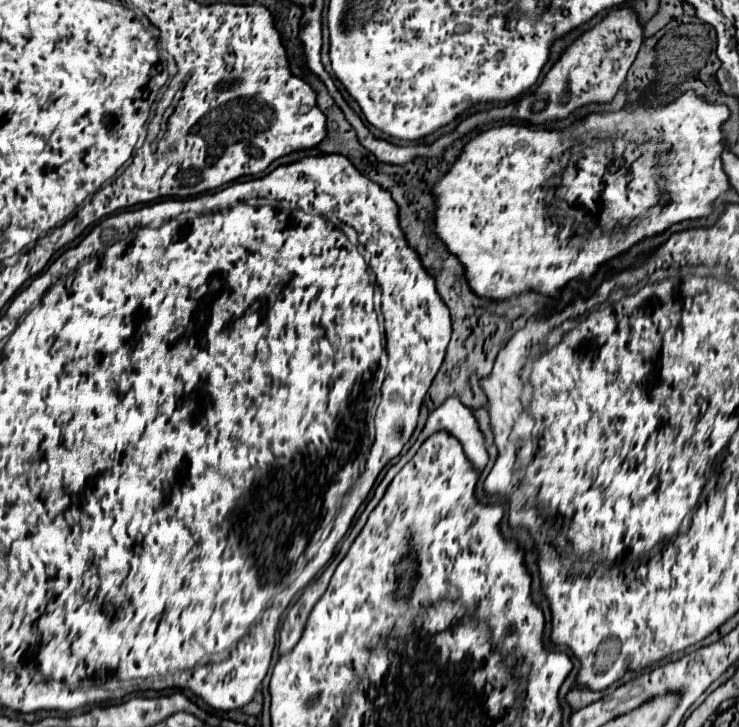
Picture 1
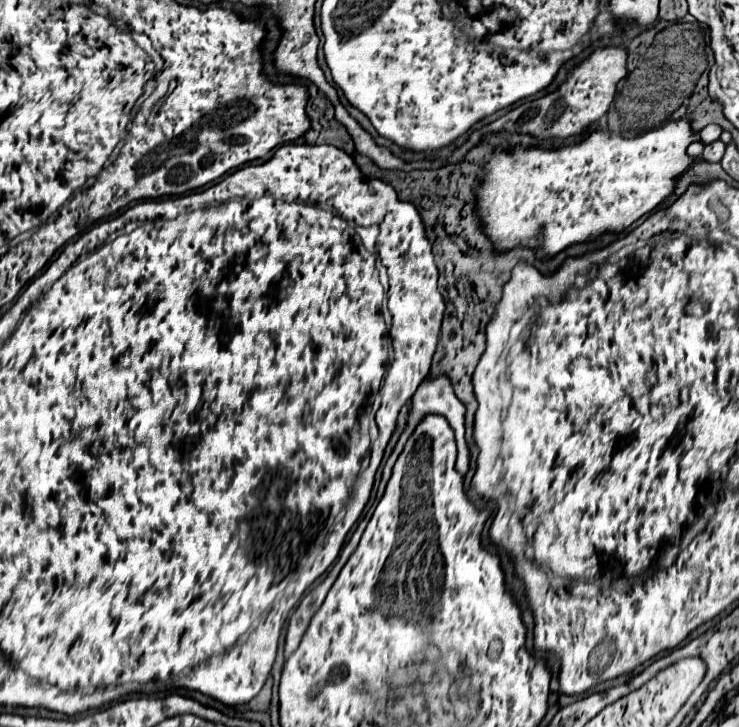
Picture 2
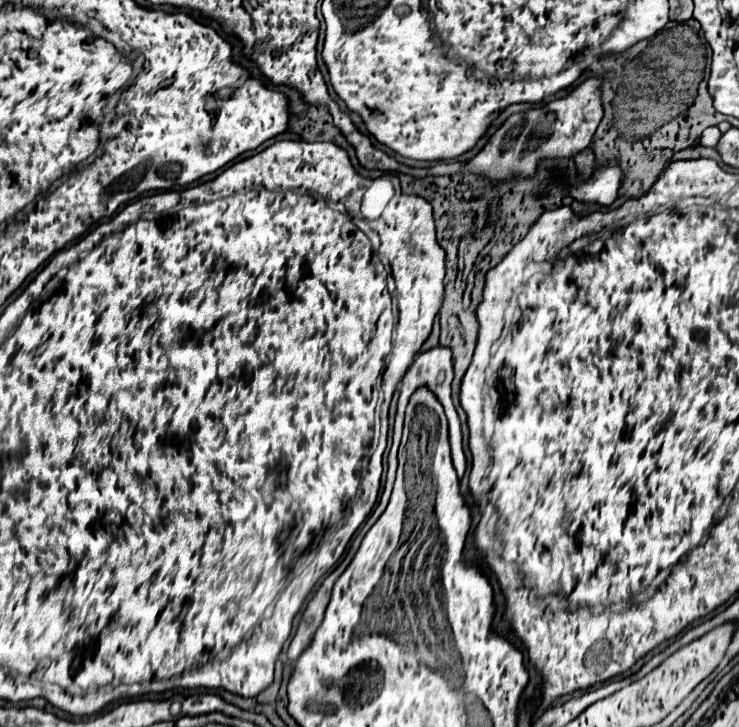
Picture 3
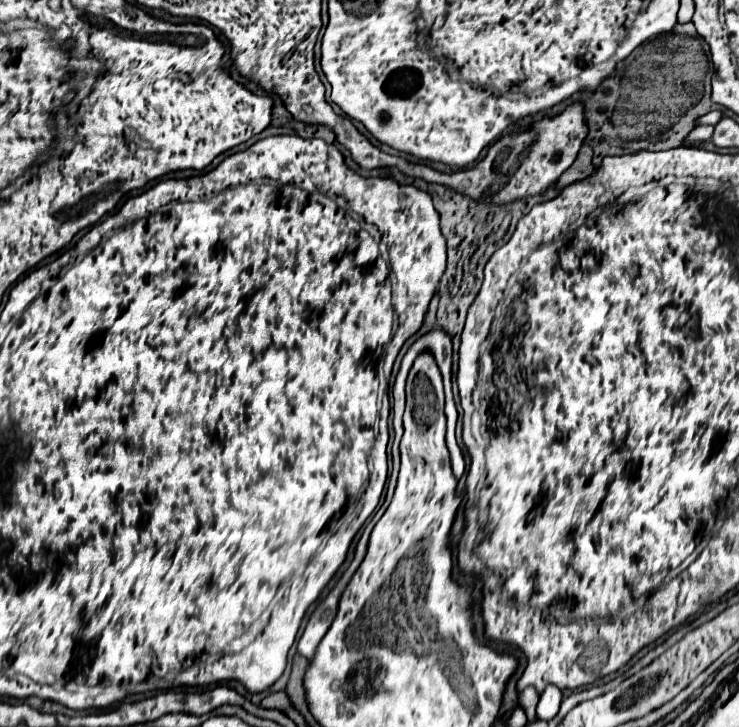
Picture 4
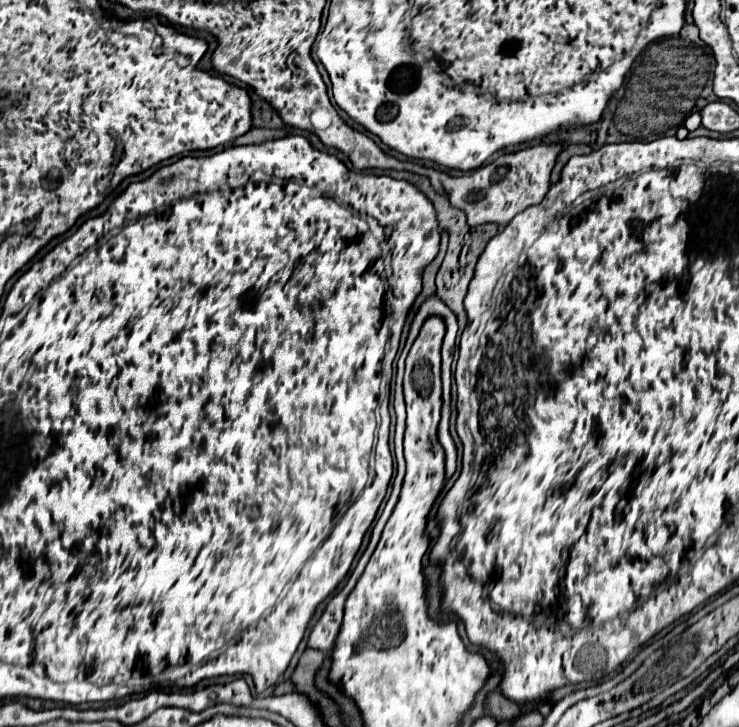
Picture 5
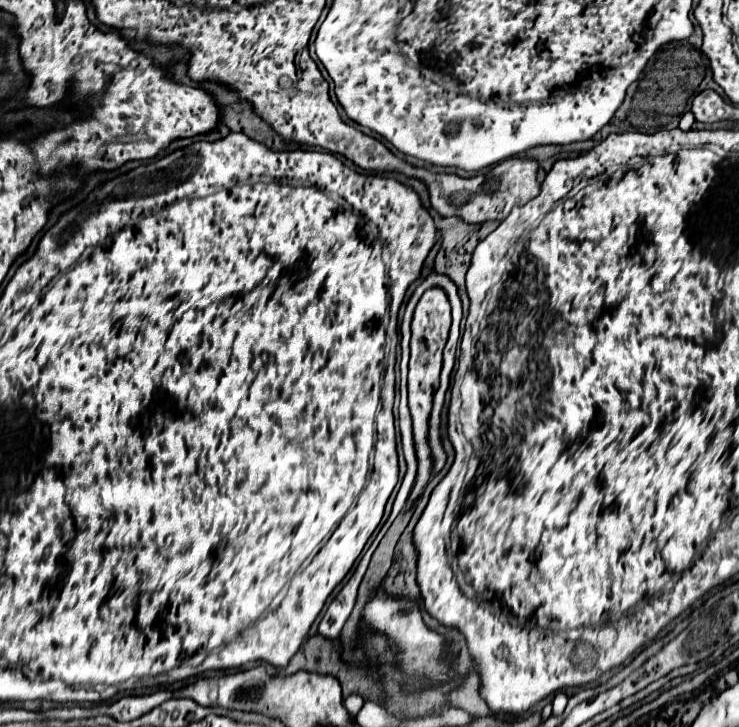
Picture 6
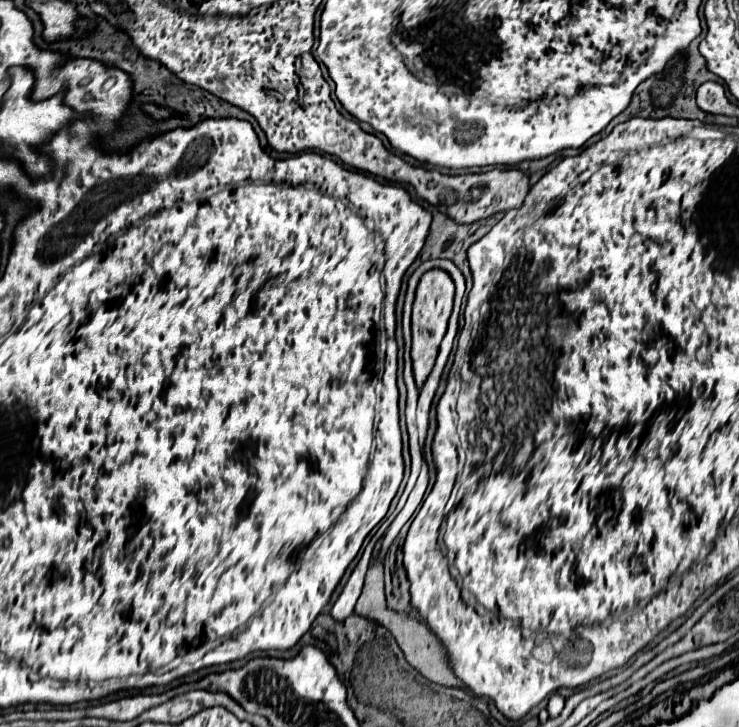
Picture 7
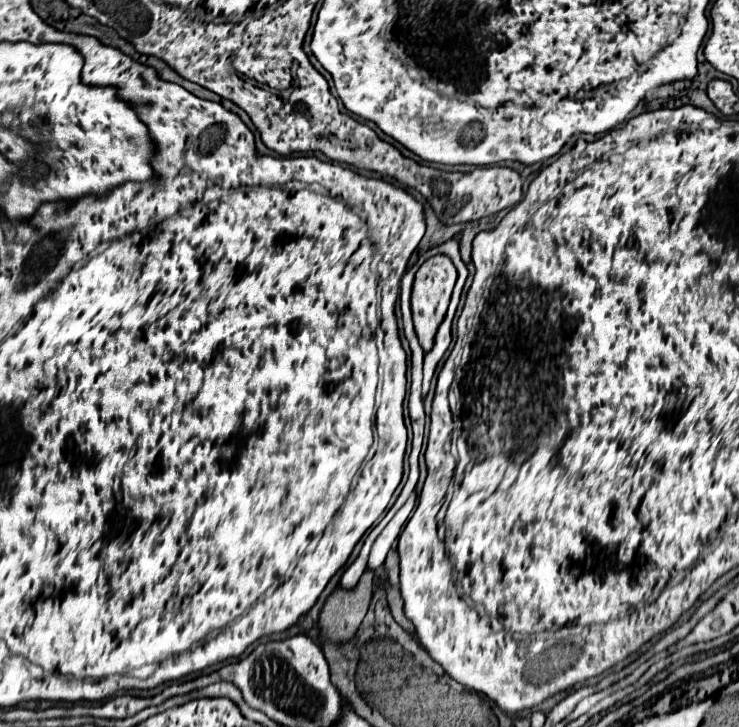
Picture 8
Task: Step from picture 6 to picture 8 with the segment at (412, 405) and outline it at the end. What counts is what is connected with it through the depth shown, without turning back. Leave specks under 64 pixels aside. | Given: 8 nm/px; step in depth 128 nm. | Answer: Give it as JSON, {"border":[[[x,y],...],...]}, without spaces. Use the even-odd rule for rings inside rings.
{"border":[[[432,256],[416,272],[414,292],[411,294],[411,309],[412,318],[414,318],[414,330],[416,330],[416,336],[420,340],[420,346],[422,346],[424,354],[432,350],[436,330],[446,316],[450,296],[452,296],[452,290],[454,290],[454,284],[456,284],[456,276],[458,276],[456,268],[450,262],[450,258],[446,258],[446,256]]]}

